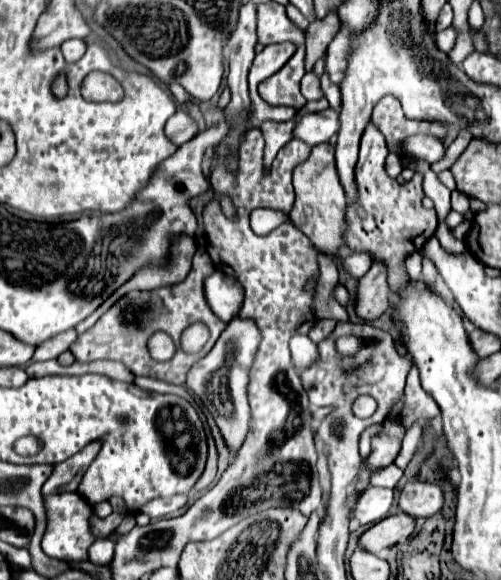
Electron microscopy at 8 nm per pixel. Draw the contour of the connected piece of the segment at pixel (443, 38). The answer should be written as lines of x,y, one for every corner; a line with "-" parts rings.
450,26
450,28
442,30
442,32
436,32
436,44
438,44
438,48
442,48
446,52
450,52
454,48
456,38
458,38
458,30
454,26

